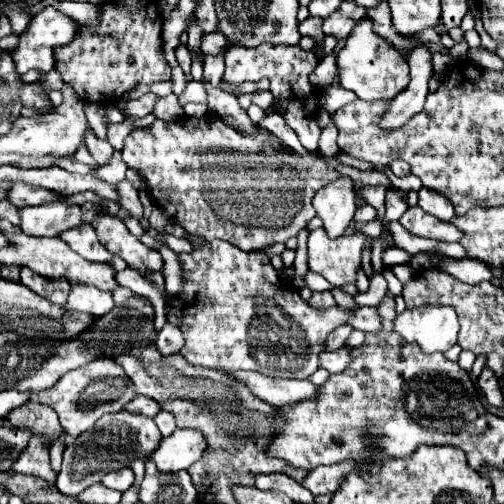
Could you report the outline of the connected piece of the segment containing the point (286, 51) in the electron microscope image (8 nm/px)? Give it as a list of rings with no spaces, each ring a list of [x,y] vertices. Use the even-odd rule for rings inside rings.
[[[261,44],[257,48],[246,48],[236,45],[228,50],[225,55],[225,71],[223,80],[232,85],[239,85],[239,82],[257,82],[261,78],[269,78],[271,80],[271,92],[275,96],[277,103],[277,111],[284,115],[285,121],[297,134],[301,144],[309,150],[315,152],[317,150],[317,140],[321,134],[319,124],[315,122],[313,114],[317,108],[317,94],[313,92],[307,76],[313,72],[313,68],[317,66],[317,56],[315,52],[305,52],[299,46],[273,46],[273,44]],[[307,100],[311,100],[309,106],[309,116],[305,114],[303,106],[307,106]]]

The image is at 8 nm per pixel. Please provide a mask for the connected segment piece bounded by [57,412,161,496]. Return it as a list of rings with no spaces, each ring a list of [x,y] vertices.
[[[117,412],[117,422],[97,422],[91,430],[81,434],[73,446],[67,446],[63,454],[63,466],[57,478],[57,488],[63,494],[77,496],[83,490],[87,490],[91,484],[101,482],[101,476],[131,466],[135,458],[145,460],[153,448],[157,448],[161,440],[161,432],[157,430],[155,422],[143,414],[131,414],[131,412]]]

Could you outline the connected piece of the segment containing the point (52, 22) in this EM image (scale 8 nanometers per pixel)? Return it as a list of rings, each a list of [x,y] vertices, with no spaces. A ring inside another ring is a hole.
[[[45,6],[29,22],[29,28],[11,52],[17,72],[25,74],[31,68],[51,70],[55,66],[55,48],[69,44],[77,34],[77,24],[61,10]]]

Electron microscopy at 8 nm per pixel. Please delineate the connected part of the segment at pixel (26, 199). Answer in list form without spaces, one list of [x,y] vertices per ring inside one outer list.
[[[17,182],[11,186],[9,194],[7,194],[9,202],[19,206],[19,208],[25,208],[25,206],[39,206],[39,204],[45,204],[45,202],[57,202],[61,200],[57,192],[53,190],[47,190],[47,188],[33,188],[29,184],[23,184],[23,182]]]

